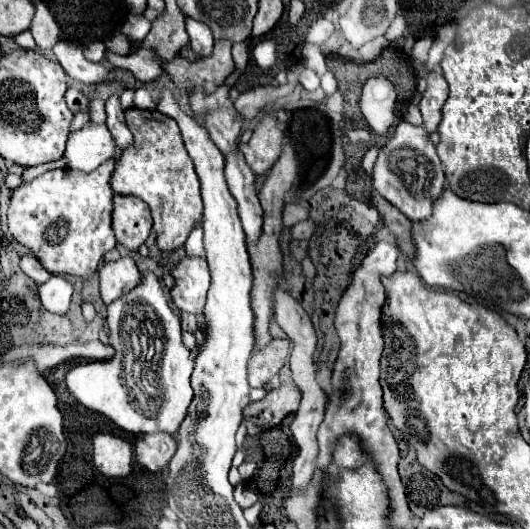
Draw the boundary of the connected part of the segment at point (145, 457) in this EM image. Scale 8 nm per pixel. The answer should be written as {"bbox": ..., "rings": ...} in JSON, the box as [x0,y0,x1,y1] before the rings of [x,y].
{"bbox":[134,433,176,473],"rings":[[[166,433],[140,435],[134,443],[136,461],[152,473],[164,471],[174,453],[176,453],[176,439]]]}

